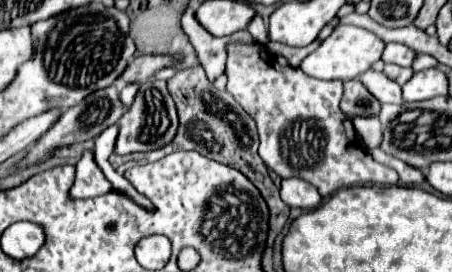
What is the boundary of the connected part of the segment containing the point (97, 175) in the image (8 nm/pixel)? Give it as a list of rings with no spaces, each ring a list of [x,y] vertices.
[[[84,152],[76,164],[76,180],[70,190],[72,198],[94,198],[112,190],[112,184],[106,180],[102,170],[96,166],[92,152]]]

